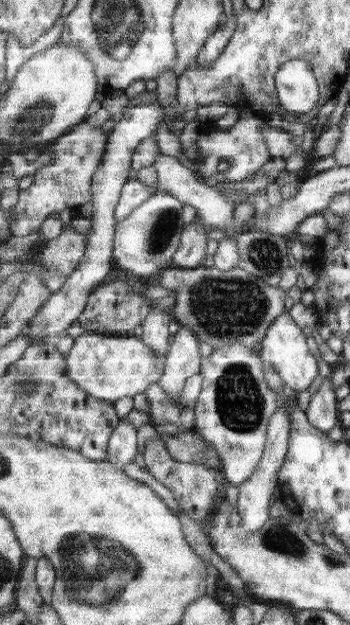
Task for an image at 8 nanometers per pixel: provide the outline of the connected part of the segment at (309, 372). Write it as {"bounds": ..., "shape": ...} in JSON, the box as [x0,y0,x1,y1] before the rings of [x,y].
{"bounds":[260,314,321,392],"shape":[[[289,314],[284,315],[269,330],[267,339],[263,340],[263,346],[260,347],[263,358],[275,364],[279,373],[287,381],[287,389],[293,392],[309,391],[313,388],[315,380],[321,376],[321,364],[319,358],[313,354],[309,346],[309,336],[305,330],[297,324],[297,320]]]}

